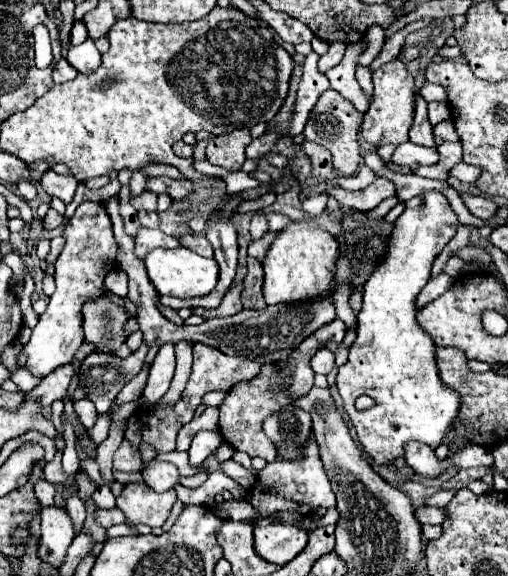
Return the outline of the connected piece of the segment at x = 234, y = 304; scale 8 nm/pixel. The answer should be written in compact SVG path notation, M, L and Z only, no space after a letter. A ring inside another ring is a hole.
M233 284L233 286L227 290L227 294L225 294L225 298L223 298L223 302L221 302L219 308L213 308L213 310L195 308L193 314L199 314L199 316L203 316L203 318L207 318L207 320L209 320L209 318L233 316L233 314L237 314L237 312L243 310L243 304L241 304L241 292L243 292L243 284Z

